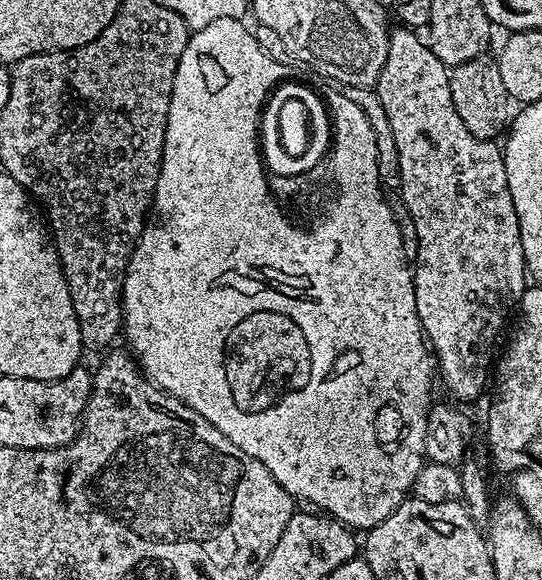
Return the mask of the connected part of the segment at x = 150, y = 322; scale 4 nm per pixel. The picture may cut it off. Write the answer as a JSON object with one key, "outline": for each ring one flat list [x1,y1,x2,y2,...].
{"outline":[[224,18,224,19,223,19,223,20,215,20,215,24,207,24,207,28,203,28,203,29,202,29,202,30,194,30,194,31,192,31,192,33,190,33,190,36,189,36,189,43,188,43,188,44,187,44,187,48,183,48,183,56,182,56,182,57,181,57,181,59,180,59,180,60,179,60,179,64,178,64,178,65,177,65,177,80,176,80,176,83,175,83,175,85,174,85,174,88,173,88,173,91,172,91,172,92,171,92,171,108,170,108,170,109,169,109,169,115,168,115,168,116,167,116,167,132,166,132,166,133,165,133,165,143,164,143,164,144,163,144,163,156,162,156,162,157,161,157,161,171,160,171,160,172,159,172,159,180,158,180,158,181,157,181,157,187,156,187,156,188,155,188,155,192,154,192,154,193,153,193,153,205,152,205,152,206,150,206,150,207,149,207,149,217,148,217,148,218,146,218,146,219,145,219,145,227,143,227,143,229,141,229,141,235,140,235,140,236,139,236,139,237,137,237,137,244,136,244,136,246,134,246,134,248,133,248,133,254,132,254,132,255,131,255,131,256,130,256,130,257,129,257,129,266,128,266,128,267,127,267,127,269,125,269,125,277,124,277,124,278,122,278,122,279,121,279,121,316,122,316,122,319,123,319,123,338,126,338,126,340,127,340,127,341,129,341,129,347,127,347,127,350,128,350,128,353,129,353,129,354,130,354,130,355,132,355,132,357,133,357,133,358,134,358,134,359,136,359,136,361,137,361,137,362,138,362,138,363,139,363,139,369,140,369,140,371,141,371,141,373,142,373,142,374,144,374,144,375,145,375,145,377,146,377,146,378,148,378,148,379,149,379,149,381,150,381,150,382,153,382,153,383,155,383,155,384,156,384,156,386,158,386,158,387,159,387,159,388,160,388,160,389,161,389,161,390,165,390,165,391,167,391,167,393,169,393,169,394,174,394,174,396,176,396,176,398,177,398,177,399,179,399,179,401,181,401,181,402,182,402,182,403,183,403,183,404,187,404,187,405,188,405,188,406,190,406,190,407,191,407,191,409,193,409,193,410,194,410,194,411,195,411,195,412,199,412,199,416,203,416,203,420,207,420,207,421,208,421,208,422,210,422,210,423,211,423,211,424,215,424,215,428,219,428,219,432,223,432,223,436,227,436,227,440,231,440,231,444,235,444,235,448,243,448,243,452,247,452,247,456,255,456,255,460,259,460,259,464,263,464,263,468,267,468,267,472,271,472,271,476,273,476,273,477,274,477,274,478,275,478,275,480,276,480,276,481,277,481,277,482,278,482,278,483,279,483,279,485,281,485,281,486,282,486,282,488,284,488,284,490,286,490,286,491,287,491,287,492,288,492,288,494,292,494,292,495,293,495,293,497,294,497,294,499,299,499,299,498,302,498,302,499,303,499,303,500,307,500,307,501,311,501,311,502,312,502,312,503,314,503,314,504,317,504,317,505,318,505,318,506,319,506,319,508,320,508,320,509,321,509,321,511,322,511,322,512,324,512,324,513,325,513,325,514,326,514,326,515,328,515,328,517,330,517,330,518,336,518,336,519,337,519,337,521,338,521,338,522,343,522,343,523,345,523,345,525,346,525,346,526,348,526,348,527,350,527,350,528,352,528,352,529,353,529,353,530,354,530,354,531,357,531,357,532,368,532,368,530,370,530,370,529,371,529,371,528,372,528,372,526,378,526,378,524,380,524,380,522,382,522,382,521,383,521,383,520,387,520,387,516,391,516,391,512,395,512,395,508,399,508,399,504,400,504,400,503,401,503,401,502,404,502,404,501,405,501,405,499,406,499,406,498,408,498,408,497,410,497,410,494,411,494,411,491,412,491,412,489,413,489,413,485,414,485,414,484,415,484,415,480,416,480,416,477,417,477,417,476,419,476,419,472,420,472,420,470,421,470,421,468,422,468,422,465,423,465,423,459,424,459,424,458,425,458,425,433,426,433,426,432,427,432,427,424,428,424,428,423,429,423,429,411,430,411,430,409,431,409,431,401,430,401,430,402,429,402,429,393,431,393,431,392,432,392,432,390,433,390,433,378,432,378,432,376,431,376,431,375,429,375,429,364,430,364,430,368,431,368,431,362,430,362,430,359,429,359,429,362,428,362,428,360,427,360,427,359,425,359,425,350,426,350,426,354,427,354,427,339,426,339,426,337,425,337,425,335,424,335,424,334,422,334,422,333,421,333,421,321,420,321,420,320,419,320,419,312,418,312,418,311,417,311,417,309,416,309,416,308,415,308,415,288,414,288,414,287,413,287,413,272,412,272,412,269,411,269,411,263,410,263,410,262,409,262,409,261,408,261,408,260,407,260,407,259,405,259,405,258,404,258,404,254,403,254,403,241,402,241,402,240,400,240,400,234,399,234,399,228,397,228,397,227,396,227,396,224,395,224,395,219,394,219,394,217,393,217,393,216,391,216,391,211,390,211,390,209,389,209,389,208,388,208,388,204,387,204,387,202,386,202,386,197,387,197,387,194,386,194,386,191,385,191,385,190,384,190,384,189,383,189,383,187,382,187,382,185,381,185,381,181,380,181,380,180,379,180,379,176,378,176,378,175,377,175,377,173,378,173,378,172,379,172,379,160,378,160,378,159,377,159,377,141,376,141,376,140,375,140,375,130,374,130,374,129,373,129,373,128,371,128,371,122,370,122,370,121,369,121,369,120,367,120,367,116,366,116,366,115,365,115,365,113,364,113,364,112,363,112,363,110,362,110,362,109,361,109,361,108,359,108,359,104,355,104,355,100,347,100,347,96,346,96,346,95,345,95,345,94,344,94,344,92,342,92,342,91,341,91,341,90,340,90,340,89,337,89,337,88,333,88,333,91,331,91,331,92,330,92,330,94,327,94,327,109,328,109,328,112,329,112,329,116,330,116,330,119,331,119,331,125,332,125,332,127,333,127,333,149,332,149,332,151,333,151,333,160,332,160,332,163,331,163,331,169,333,169,333,182,334,182,334,184,335,184,335,185,337,185,337,191,335,191,335,192,334,192,334,194,333,194,333,199,331,199,331,200,330,200,330,202,329,202,329,207,327,207,327,208,326,208,326,210,325,210,325,215,323,215,323,216,322,216,322,218,321,218,321,219,319,219,319,220,318,220,318,222,317,222,317,223,315,223,315,224,314,224,314,226,313,226,313,227,311,227,311,228,310,228,310,230,300,230,300,228,299,228,299,227,297,227,297,226,292,226,292,224,291,224,291,223,289,223,289,222,288,222,288,220,287,220,287,219,285,219,285,213,286,213,286,211,285,211,285,210,284,210,284,209,282,209,282,207,281,207,281,206,279,206,279,205,278,205,278,202,277,202,277,200,276,200,276,198,275,198,275,197,274,197,274,191,273,191,273,190,272,190,272,189,271,189,271,184,270,184,270,182,268,182,268,181,267,181,267,180,263,180,263,168,262,168,262,167,261,167,261,161,260,161,260,160,259,160,259,152,258,152,258,151,257,151,257,146,256,146,256,144,255,144,255,143,254,143,254,141,253,141,253,137,252,137,252,136,253,136,253,134,254,134,254,131,253,131,253,127,252,127,252,126,253,126,253,121,254,121,254,120,255,120,255,119,256,119,256,113,255,113,255,108,256,108,256,107,257,107,257,104,258,104,258,102,261,102,261,100,262,100,262,99,263,99,263,98,267,98,267,96,275,96,275,94,279,94,279,90,281,90,281,88,283,88,283,90,287,90,287,88,291,88,291,86,294,86,294,85,295,85,295,84,297,84,297,73,298,73,298,71,297,71,297,70,296,70,296,69,294,69,294,67,293,67,293,68,291,68,291,67,292,67,292,65,290,65,290,63,289,63,289,62,280,62,280,61,279,61,279,60,271,60,271,56,267,56,267,52,263,52,263,48,259,48,259,44,258,44,258,43,257,43,257,35,256,35,256,33,254,33,254,31,253,31,253,30,252,30,252,29,250,29,250,30,248,30,248,28,247,28,247,27,245,27,245,26,244,26,244,25,245,25,245,24,246,24,246,23,245,23,245,22,244,22,244,21,242,21,242,19,239,19,239,18]]}

